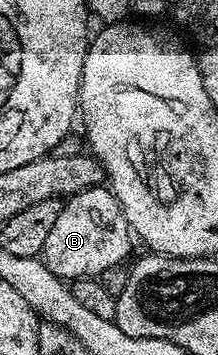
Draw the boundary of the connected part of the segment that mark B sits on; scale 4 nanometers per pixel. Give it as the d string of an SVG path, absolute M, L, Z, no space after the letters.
M79 188L73 197L65 198L60 216L57 217L48 243L44 243L40 257L46 262L52 275L61 277L67 283L73 283L79 277L101 278L108 267L123 264L130 253L132 230L120 203L109 188Z

